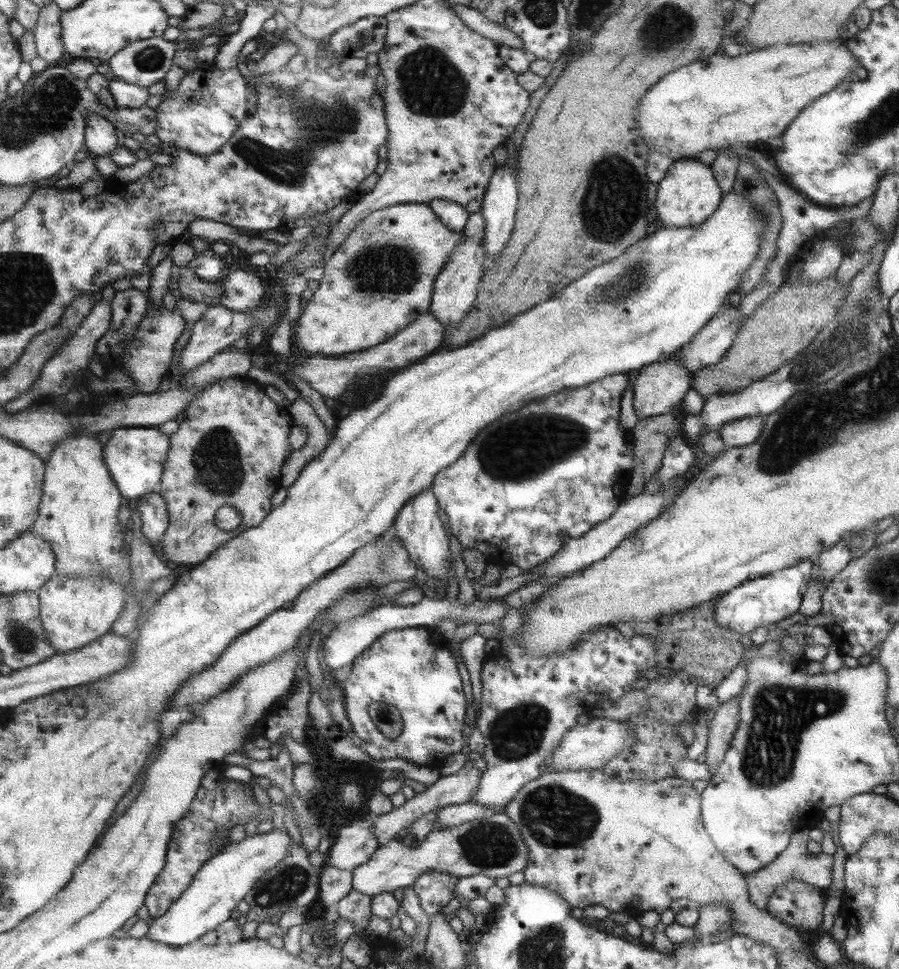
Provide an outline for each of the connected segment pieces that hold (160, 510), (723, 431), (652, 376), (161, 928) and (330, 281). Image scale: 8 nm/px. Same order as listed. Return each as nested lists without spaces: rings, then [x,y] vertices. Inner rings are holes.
[[[158,490],[150,492],[141,498],[139,512],[142,519],[142,534],[154,546],[161,545],[162,538],[170,526],[166,500]]]
[[[746,416],[726,422],[719,430],[721,440],[727,447],[744,447],[753,444],[762,434],[764,419]]]
[[[662,359],[657,363],[646,365],[630,376],[632,383],[632,406],[638,417],[639,423],[651,415],[666,413],[671,408],[676,408],[689,386],[690,374],[675,359]]]
[[[283,827],[273,828],[269,833],[256,834],[246,836],[237,844],[229,844],[221,854],[209,860],[201,870],[196,874],[196,879],[192,882],[183,896],[166,912],[165,916],[153,919],[150,925],[148,936],[150,939],[155,939],[165,944],[170,944],[176,947],[185,946],[195,940],[199,940],[208,932],[217,930],[224,922],[233,918],[233,912],[237,908],[237,904],[241,900],[245,901],[248,892],[269,872],[275,868],[281,861],[289,856],[291,851],[291,834]]]
[[[428,203],[396,204],[373,212],[371,216],[368,216],[357,225],[357,228],[350,234],[348,240],[343,242],[343,246],[337,248],[335,254],[327,260],[324,268],[324,277],[319,282],[317,292],[315,292],[313,300],[307,302],[305,312],[302,312],[302,315],[298,318],[294,326],[294,346],[305,350],[308,356],[338,356],[352,352],[366,351],[368,348],[373,348],[378,344],[390,341],[400,330],[407,328],[415,319],[418,319],[419,315],[427,314],[430,311],[437,276],[445,270],[445,264],[448,263],[449,256],[461,244],[461,240],[463,240],[463,231],[455,233],[453,230],[447,228],[444,221],[440,219],[440,216]]]

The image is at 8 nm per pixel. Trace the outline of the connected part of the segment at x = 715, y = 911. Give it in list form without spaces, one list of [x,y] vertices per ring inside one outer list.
[[[708,904],[697,911],[698,919],[692,926],[696,938],[708,940],[711,934],[729,930],[730,910],[724,904]]]

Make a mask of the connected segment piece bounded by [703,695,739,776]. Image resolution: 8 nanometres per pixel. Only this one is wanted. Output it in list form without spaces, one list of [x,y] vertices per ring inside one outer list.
[[[737,695],[725,701],[725,703],[719,703],[714,711],[713,720],[709,724],[707,734],[707,746],[703,750],[703,753],[705,753],[704,764],[711,776],[717,773],[725,752],[729,749],[733,732],[737,730],[737,724],[739,724]]]

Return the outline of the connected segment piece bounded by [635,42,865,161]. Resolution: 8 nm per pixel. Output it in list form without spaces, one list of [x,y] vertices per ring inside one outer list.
[[[842,42],[815,43],[815,46],[799,43],[779,50],[763,48],[735,58],[709,56],[701,62],[669,72],[669,76],[663,76],[645,92],[645,100],[639,102],[636,110],[636,128],[643,144],[675,161],[692,158],[704,150],[727,149],[735,142],[751,147],[757,141],[780,137],[807,103],[831,91],[849,75],[862,77],[865,72]]]

